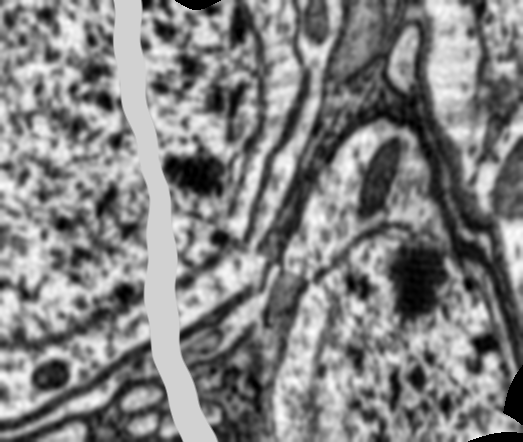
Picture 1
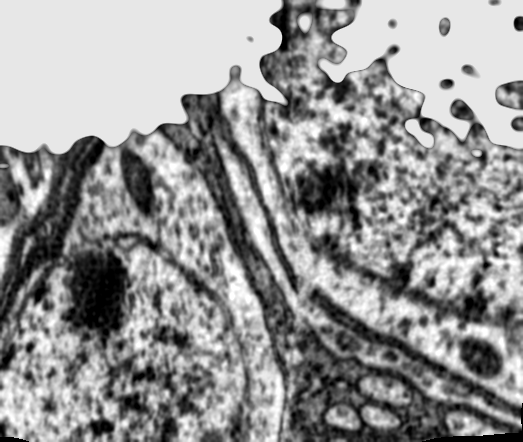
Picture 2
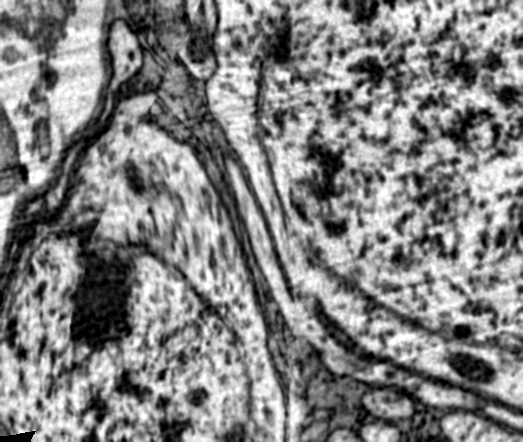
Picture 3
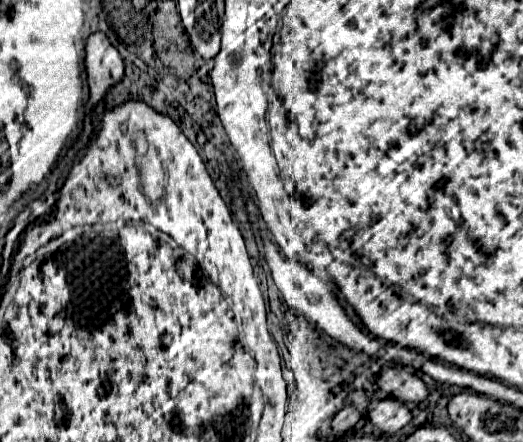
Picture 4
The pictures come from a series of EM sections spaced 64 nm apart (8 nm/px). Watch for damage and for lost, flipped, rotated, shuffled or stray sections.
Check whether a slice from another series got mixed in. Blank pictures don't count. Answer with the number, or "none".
none

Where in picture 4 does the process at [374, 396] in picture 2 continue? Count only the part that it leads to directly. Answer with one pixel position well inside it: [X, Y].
[399, 383]

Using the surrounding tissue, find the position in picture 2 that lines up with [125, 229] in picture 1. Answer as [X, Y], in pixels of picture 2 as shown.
[396, 217]

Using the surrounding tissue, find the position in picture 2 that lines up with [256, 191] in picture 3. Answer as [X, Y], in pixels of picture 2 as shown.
[259, 188]

